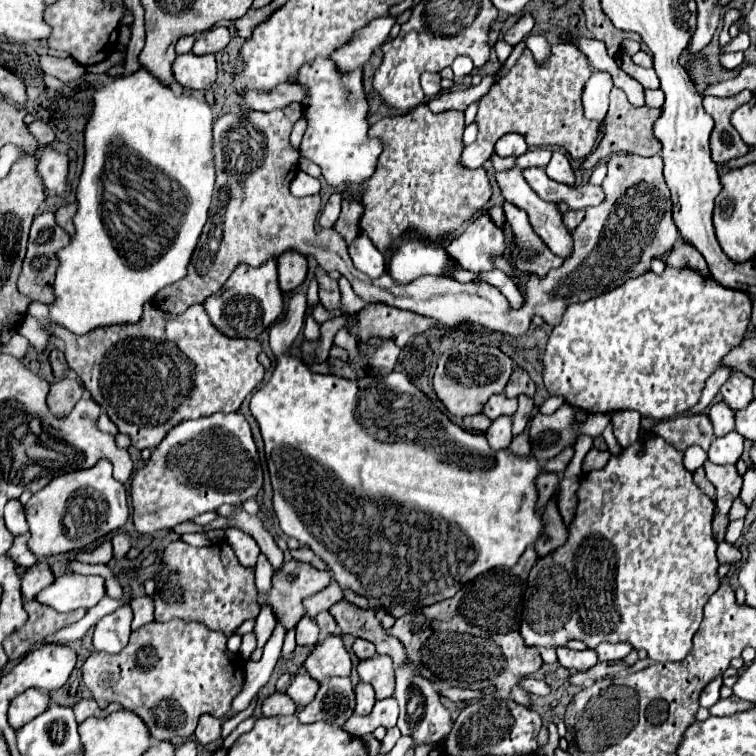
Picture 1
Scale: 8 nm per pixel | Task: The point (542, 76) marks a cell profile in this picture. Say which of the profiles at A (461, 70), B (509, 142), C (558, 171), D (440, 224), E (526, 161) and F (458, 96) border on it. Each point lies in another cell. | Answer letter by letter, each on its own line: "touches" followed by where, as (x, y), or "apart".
A: apart
B: touches (509, 133)
C: touches (565, 152)
D: touches (465, 165)
E: touches (539, 146)
F: touches (487, 91)

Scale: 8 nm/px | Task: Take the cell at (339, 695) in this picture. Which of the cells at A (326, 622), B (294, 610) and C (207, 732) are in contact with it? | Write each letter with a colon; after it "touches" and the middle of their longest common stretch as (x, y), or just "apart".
A: apart
B: apart
C: apart

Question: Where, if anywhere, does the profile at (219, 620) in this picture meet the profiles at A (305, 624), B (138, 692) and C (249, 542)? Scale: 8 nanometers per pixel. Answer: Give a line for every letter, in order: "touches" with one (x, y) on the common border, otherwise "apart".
A: apart
B: touches (194, 622)
C: touches (236, 555)

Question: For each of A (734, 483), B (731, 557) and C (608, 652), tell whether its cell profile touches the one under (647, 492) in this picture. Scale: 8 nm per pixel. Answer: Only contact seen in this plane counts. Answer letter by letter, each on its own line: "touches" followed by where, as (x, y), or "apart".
A: touches (711, 523)
B: touches (716, 554)
C: touches (616, 642)

